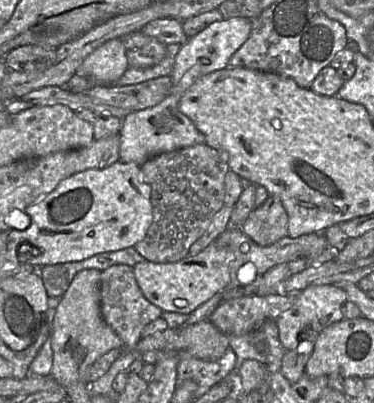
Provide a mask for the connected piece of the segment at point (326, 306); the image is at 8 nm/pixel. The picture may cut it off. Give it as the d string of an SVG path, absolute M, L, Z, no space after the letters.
M309 285L296 295L295 303L276 320L279 340L288 351L294 351L301 342L313 343L317 336L331 324L344 319L343 306L348 302L347 294L340 285Z

